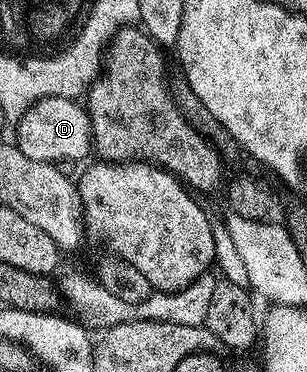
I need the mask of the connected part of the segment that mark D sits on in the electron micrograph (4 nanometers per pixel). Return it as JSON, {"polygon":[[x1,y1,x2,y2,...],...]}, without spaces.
{"polygon":[[45,98,32,104,18,122,18,148,32,160,64,164,83,158,91,150,91,116,75,98]]}

